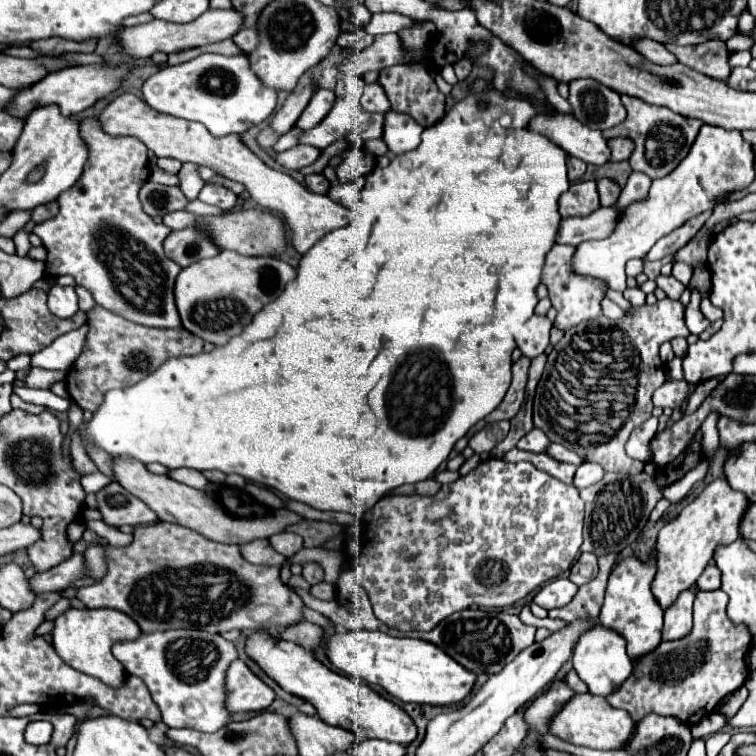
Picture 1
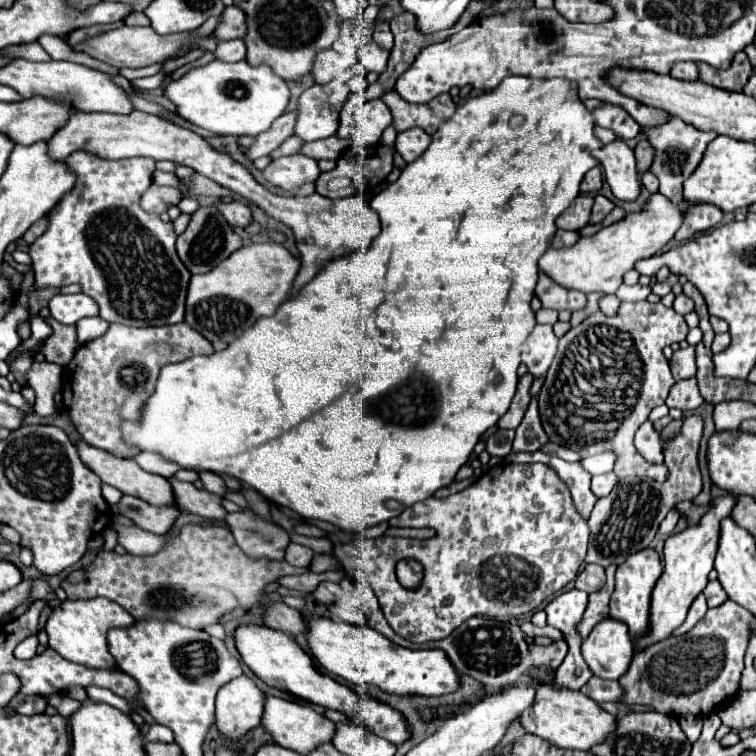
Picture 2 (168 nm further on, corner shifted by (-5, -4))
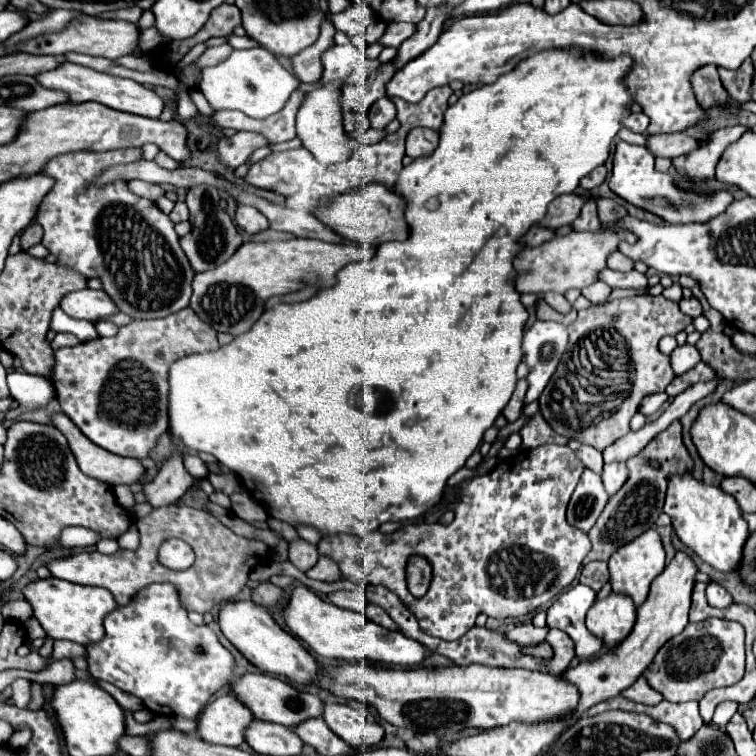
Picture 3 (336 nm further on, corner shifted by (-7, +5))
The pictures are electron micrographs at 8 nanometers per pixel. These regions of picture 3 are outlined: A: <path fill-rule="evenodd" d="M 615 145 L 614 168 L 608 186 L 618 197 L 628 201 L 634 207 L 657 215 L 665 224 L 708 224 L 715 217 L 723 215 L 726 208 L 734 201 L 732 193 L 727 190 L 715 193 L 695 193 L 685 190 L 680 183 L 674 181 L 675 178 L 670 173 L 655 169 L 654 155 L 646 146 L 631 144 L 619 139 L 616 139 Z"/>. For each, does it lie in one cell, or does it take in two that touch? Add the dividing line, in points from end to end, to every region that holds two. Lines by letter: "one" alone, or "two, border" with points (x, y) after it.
A: one

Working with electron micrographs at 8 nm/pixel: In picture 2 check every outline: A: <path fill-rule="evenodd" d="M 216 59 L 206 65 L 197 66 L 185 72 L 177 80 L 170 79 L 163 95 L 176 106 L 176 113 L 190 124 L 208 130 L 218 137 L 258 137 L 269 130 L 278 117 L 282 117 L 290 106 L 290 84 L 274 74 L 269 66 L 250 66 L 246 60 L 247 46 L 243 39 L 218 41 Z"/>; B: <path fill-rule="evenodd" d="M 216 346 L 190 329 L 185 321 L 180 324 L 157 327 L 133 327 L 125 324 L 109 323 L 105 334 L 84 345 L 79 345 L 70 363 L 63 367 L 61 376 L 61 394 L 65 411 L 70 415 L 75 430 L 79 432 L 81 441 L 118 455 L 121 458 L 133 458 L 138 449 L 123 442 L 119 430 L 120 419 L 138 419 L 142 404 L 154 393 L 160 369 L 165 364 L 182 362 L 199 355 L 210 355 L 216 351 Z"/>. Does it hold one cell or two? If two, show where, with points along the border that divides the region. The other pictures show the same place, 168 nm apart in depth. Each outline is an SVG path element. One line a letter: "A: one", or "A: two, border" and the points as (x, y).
A: two, border (216, 59), (234, 62), (239, 59), (245, 59)
B: one

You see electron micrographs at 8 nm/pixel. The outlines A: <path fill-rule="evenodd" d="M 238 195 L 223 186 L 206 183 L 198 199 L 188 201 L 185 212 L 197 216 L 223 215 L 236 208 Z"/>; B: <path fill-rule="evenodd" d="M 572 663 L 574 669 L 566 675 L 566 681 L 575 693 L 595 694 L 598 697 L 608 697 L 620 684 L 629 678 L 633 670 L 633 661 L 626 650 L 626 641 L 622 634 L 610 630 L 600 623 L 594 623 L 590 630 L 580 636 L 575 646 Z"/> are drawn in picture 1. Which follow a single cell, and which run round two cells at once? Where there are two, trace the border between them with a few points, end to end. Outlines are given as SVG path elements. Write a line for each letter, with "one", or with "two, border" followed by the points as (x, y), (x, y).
A: two, border (198, 199), (216, 205), (224, 212)
B: two, border (574, 668), (574, 671), (588, 688), (588, 691)

